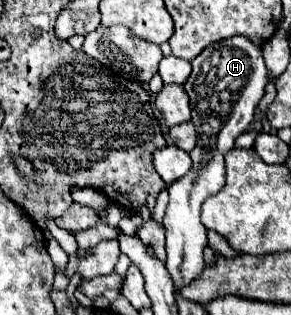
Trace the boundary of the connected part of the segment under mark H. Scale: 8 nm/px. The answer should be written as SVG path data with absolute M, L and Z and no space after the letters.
M234 35L232 39L222 39L218 43L212 43L196 59L192 59L192 73L190 73L184 89L190 95L192 123L196 127L198 143L190 151L190 159L192 159L190 173L186 173L184 177L180 177L178 181L168 185L170 203L166 207L166 215L162 221L166 227L166 253L168 253L166 269L172 275L176 289L182 285L188 285L194 277L200 275L200 271L204 267L204 247L208 245L208 239L206 239L206 227L200 221L200 207L206 201L206 197L210 197L222 189L222 185L224 185L224 153L230 151L230 147L234 147L236 137L242 135L248 129L248 125L252 123L256 105L264 97L266 83L268 83L268 67L264 61L262 47L242 35Z

